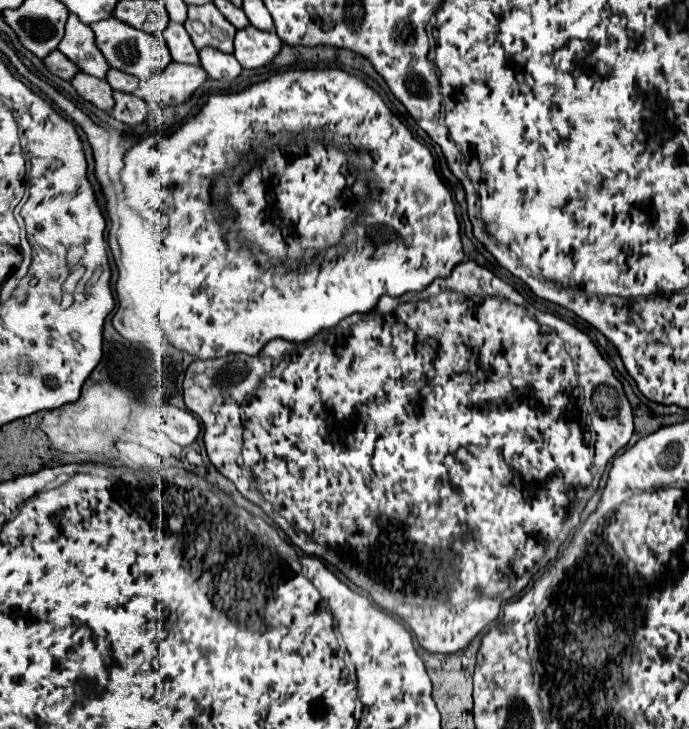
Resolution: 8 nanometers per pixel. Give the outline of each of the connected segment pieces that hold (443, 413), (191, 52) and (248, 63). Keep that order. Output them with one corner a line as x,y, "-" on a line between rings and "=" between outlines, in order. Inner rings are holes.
462,261
458,263
452,273
448,277
440,277
440,279
434,279
430,283
428,289
424,289
424,293
420,293
418,299
414,301
404,301
400,303
394,311
390,313
380,313
380,311
370,311
368,315
362,315
360,321
356,323
344,323
340,321
336,327
332,329
324,329
320,331
318,335
314,335
310,341
304,341
304,343
286,343
286,341
280,341
280,339
272,339
268,341
262,351
256,355
256,357
248,357
248,355
240,355
240,353
230,353
226,357
218,357
218,359
208,359
208,361
202,361
202,359
194,359
186,371
186,377
184,377
184,401
186,401
186,407
196,413
202,423
204,423
204,443
206,443
206,451
208,451
208,457
210,461
216,465
216,469
228,477
236,487
238,491
248,499
252,501
254,505
262,507
266,511
266,515
290,537
290,541
294,545
298,545
304,553
308,555
316,555
318,559
334,565
338,571
342,571
360,591
364,591
366,595
370,595
382,609
386,609
388,613
400,617
404,623
410,625
412,633
418,637
418,643
430,651
430,653
454,653
454,651
460,651
464,647
470,645
470,641
486,627
490,625
498,613
500,613
500,607
510,599
510,597
516,597
518,593
522,593
522,589
530,583
530,579
544,567
548,565
550,561
556,559
558,555
558,547
562,545
562,537
566,539
578,525
580,525
580,513
586,505
586,501
594,495
594,491
598,489
598,481
608,465
608,461
622,449
628,445
632,433
634,433
634,423
632,423
632,407
622,391
622,383
614,377
614,371
612,367
602,359
602,355
598,353
598,349
594,347
594,343
588,339
588,335
584,335
582,331
578,331
576,327
564,323
562,319
556,319
552,317
550,313
542,313
542,311
536,311
512,285
504,283
502,279
498,279
492,271
480,267
478,263
474,261
-
466,375
472,375
470,379
470,385
462,385
462,379
466,379
=
170,23
168,31
162,33
168,49
172,51
172,59
178,63
192,63
192,65
200,65
200,57
198,51
190,39
190,35
186,33
186,29
178,23
=
246,27
236,33
234,57
244,69
260,69
272,63
280,53
282,41
272,31
260,31
256,27

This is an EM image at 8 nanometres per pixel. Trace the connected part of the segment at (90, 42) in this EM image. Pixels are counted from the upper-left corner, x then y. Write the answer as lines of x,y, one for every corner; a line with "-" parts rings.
74,13
68,17
66,35
58,47
68,59
72,59
84,73
104,79
110,65
96,45
96,37
88,25
84,25

